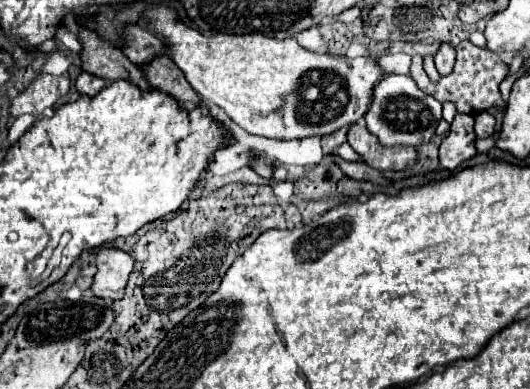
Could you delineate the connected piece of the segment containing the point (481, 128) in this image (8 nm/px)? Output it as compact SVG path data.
M487 110L473 114L473 118L475 118L475 134L477 134L477 138L485 138L485 136L495 132L495 118Z

